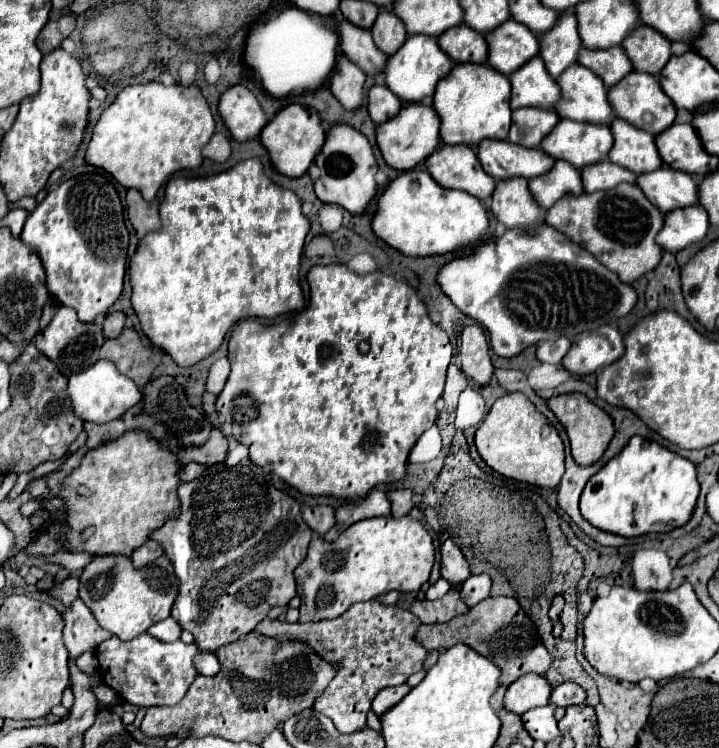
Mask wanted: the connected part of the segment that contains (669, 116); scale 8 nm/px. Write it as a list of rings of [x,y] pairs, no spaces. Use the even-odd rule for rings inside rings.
[[[631,71],[618,83],[618,87],[610,87],[610,101],[614,103],[614,113],[618,117],[626,119],[634,127],[644,129],[654,136],[660,135],[670,125],[674,125],[674,119],[676,119],[676,107],[672,99],[662,91],[658,79],[640,71]]]

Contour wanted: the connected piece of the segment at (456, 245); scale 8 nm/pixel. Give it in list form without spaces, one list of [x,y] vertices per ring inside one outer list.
[[[412,169],[398,175],[384,189],[378,199],[378,211],[374,215],[372,229],[390,247],[410,257],[454,253],[492,237],[488,211],[480,199],[464,191],[442,189],[430,177],[430,173],[422,169]]]

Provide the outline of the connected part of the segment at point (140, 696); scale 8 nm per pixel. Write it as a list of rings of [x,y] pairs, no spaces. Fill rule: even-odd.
[[[148,633],[138,635],[132,641],[120,641],[118,637],[110,637],[108,641],[100,643],[96,649],[96,657],[100,663],[100,679],[112,687],[124,701],[132,705],[176,705],[184,693],[188,691],[190,683],[198,675],[194,669],[192,657],[200,649],[196,643],[186,645],[182,641],[162,643]]]

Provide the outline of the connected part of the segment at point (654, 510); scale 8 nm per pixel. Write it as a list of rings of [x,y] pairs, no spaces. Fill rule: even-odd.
[[[632,437],[614,459],[590,477],[580,499],[580,513],[594,527],[614,535],[638,537],[644,533],[666,533],[690,521],[698,495],[700,483],[692,461],[668,451],[656,441],[644,441],[640,445],[640,437]]]

